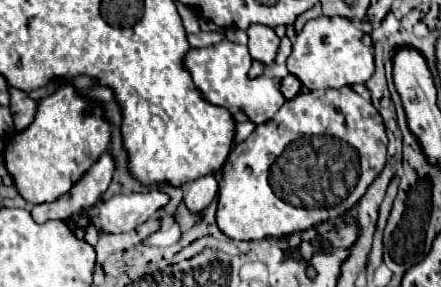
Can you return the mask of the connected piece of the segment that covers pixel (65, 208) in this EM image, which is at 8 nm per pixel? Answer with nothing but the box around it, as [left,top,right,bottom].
[32,154,114,224]

